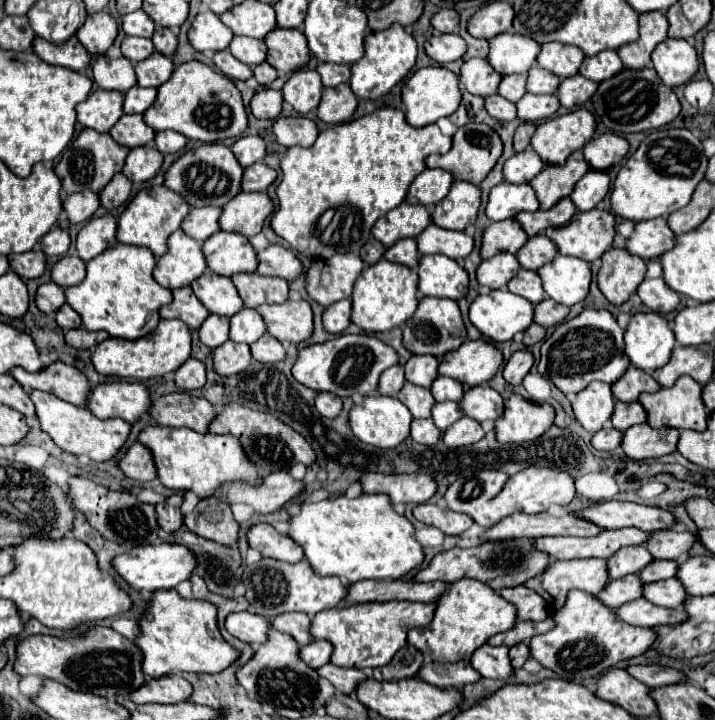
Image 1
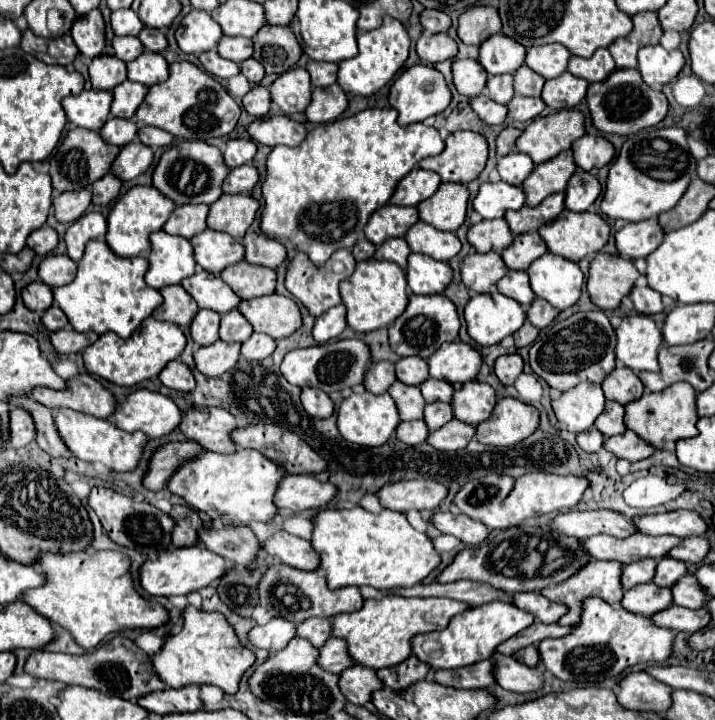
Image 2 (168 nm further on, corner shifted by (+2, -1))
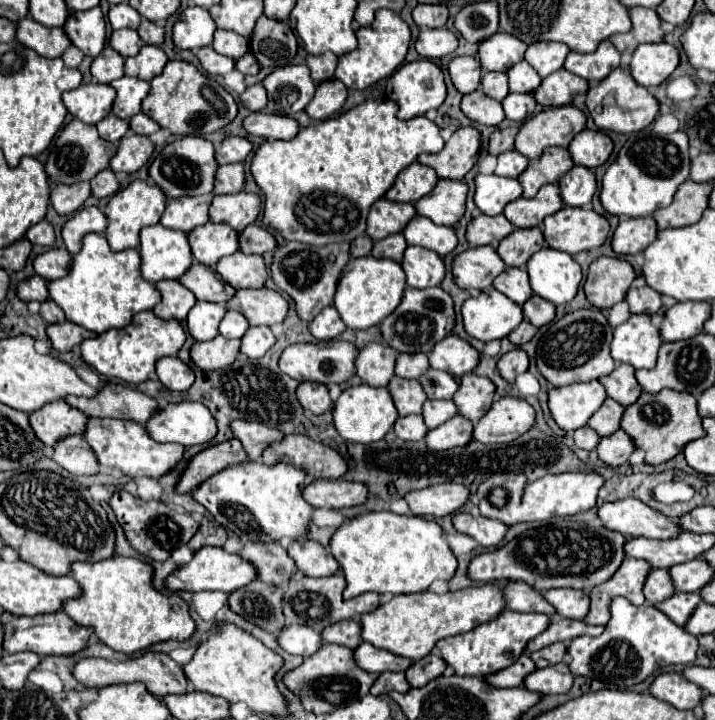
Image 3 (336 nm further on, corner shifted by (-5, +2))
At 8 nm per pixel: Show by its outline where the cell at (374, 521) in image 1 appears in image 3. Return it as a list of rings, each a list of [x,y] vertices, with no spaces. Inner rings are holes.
[[[370,512],[352,518],[340,526],[330,540],[330,552],[340,562],[346,576],[346,600],[364,592],[376,594],[416,594],[430,588],[434,580],[448,582],[456,568],[456,556],[452,554],[444,530],[420,516],[398,516],[394,512]]]

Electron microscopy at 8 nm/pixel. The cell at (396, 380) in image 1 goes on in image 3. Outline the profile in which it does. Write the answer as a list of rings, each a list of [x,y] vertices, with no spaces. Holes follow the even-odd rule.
[[[368,342],[356,358],[356,374],[370,386],[386,386],[394,376],[398,352],[384,342]]]

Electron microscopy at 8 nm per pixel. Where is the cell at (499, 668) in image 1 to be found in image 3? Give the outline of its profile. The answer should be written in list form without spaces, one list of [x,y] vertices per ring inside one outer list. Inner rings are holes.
[[[560,662],[548,668],[540,668],[538,672],[532,672],[526,676],[524,686],[528,690],[540,692],[540,694],[566,694],[574,684],[574,676],[568,668],[568,664]]]

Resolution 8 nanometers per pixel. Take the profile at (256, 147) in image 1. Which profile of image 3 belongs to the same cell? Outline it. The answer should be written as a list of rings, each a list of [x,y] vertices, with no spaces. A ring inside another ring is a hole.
[[[228,136],[216,150],[214,158],[218,164],[232,164],[232,162],[244,162],[244,158],[250,154],[252,144],[246,138]]]

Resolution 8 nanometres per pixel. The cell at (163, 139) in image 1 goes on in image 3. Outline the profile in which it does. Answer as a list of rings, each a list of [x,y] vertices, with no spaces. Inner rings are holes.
[[[144,112],[134,114],[134,116],[130,118],[128,126],[130,126],[130,130],[132,130],[134,134],[144,134],[144,136],[150,136],[152,132],[160,130],[160,126],[158,126],[152,118],[148,118]]]

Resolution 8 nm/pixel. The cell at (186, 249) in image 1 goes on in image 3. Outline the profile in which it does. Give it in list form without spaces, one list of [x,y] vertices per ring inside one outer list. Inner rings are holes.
[[[162,224],[140,230],[140,272],[142,278],[156,284],[160,280],[176,280],[192,266],[188,238],[180,230],[164,228]]]

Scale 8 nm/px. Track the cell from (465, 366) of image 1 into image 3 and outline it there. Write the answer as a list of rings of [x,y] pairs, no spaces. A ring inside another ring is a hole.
[[[446,336],[446,340],[440,340],[434,346],[428,360],[430,360],[430,368],[444,370],[444,372],[460,378],[478,366],[480,354],[466,340],[462,340],[458,336]]]

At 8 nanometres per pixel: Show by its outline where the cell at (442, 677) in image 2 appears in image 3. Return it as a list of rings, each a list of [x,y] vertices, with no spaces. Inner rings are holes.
[[[520,656],[518,664],[506,668],[506,672],[498,672],[498,676],[490,676],[488,684],[496,688],[516,688],[522,686],[524,678],[536,670],[536,664],[528,656]]]

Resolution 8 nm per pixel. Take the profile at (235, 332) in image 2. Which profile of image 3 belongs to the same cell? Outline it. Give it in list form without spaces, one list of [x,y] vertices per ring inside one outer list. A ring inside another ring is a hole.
[[[228,310],[224,314],[224,318],[222,318],[222,322],[220,322],[220,330],[218,332],[222,336],[226,336],[226,338],[242,338],[248,326],[250,324],[248,324],[248,320],[242,314],[238,314],[234,310]]]

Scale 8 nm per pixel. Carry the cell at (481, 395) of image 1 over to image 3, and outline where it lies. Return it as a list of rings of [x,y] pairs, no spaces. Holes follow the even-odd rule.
[[[464,374],[454,394],[454,404],[458,408],[458,414],[476,424],[490,410],[494,402],[494,390],[496,386],[492,384],[492,380],[476,374]]]

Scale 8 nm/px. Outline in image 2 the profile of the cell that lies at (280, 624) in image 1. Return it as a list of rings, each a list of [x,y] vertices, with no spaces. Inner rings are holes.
[[[311,617],[297,625],[297,635],[307,639],[313,647],[321,647],[331,637],[331,621],[323,617]]]

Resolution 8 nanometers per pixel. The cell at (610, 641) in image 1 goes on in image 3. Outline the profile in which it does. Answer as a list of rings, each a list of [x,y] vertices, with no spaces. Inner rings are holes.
[[[620,596],[612,600],[612,618],[600,636],[578,636],[578,640],[570,642],[568,646],[568,654],[572,656],[570,670],[574,676],[596,678],[604,684],[610,680],[610,686],[620,690],[628,690],[644,682],[664,666],[692,664],[696,660],[696,650],[698,638],[686,632],[682,626],[674,624],[656,606],[646,602],[634,606]]]

